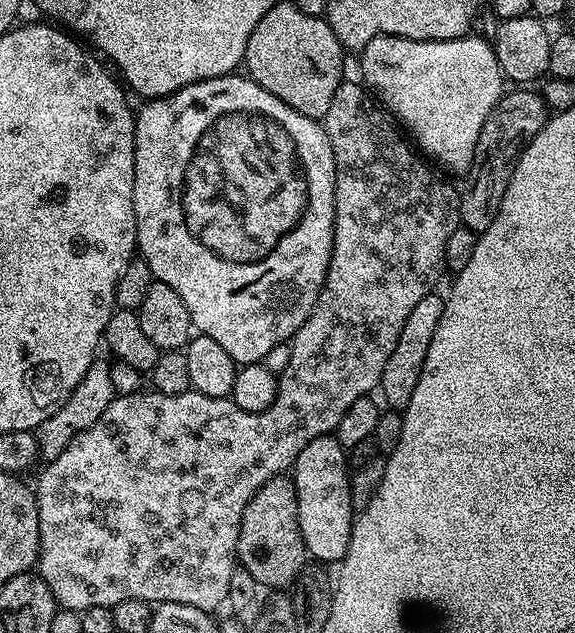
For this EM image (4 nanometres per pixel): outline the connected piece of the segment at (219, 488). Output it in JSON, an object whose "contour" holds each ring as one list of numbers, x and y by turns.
{"contour":[[351,79,341,81,338,91,334,91,334,99,330,99,330,111,322,119,322,124,324,133,332,140,336,164,336,222,332,258,328,264,324,286,306,323,302,323,300,330,292,336,290,363,283,373,279,374,280,390,276,393,274,403,261,413,247,413,229,398,211,397,195,391,178,395,141,391,121,393,113,397,110,407,102,411,102,419,98,419,94,427,86,427,86,431,77,433,60,454,47,462,48,466,41,471,36,483,34,482,40,532,38,575,44,580,46,587,50,587,59,608,79,611,90,607,111,607,126,599,138,599,149,603,162,601,186,603,190,607,198,607,205,611,216,611,219,605,223,606,230,591,230,575,238,567,236,548,242,527,242,515,254,494,272,477,287,474,295,466,302,447,306,447,310,439,327,437,335,431,342,415,346,415,346,410,350,407,350,403,354,403,354,399,369,396,373,392,371,389,375,390,379,386,382,371,386,371,386,359,390,359,391,353,394,352,398,335,402,335,402,326,405,325,410,311,414,311,414,306,435,290,436,280,444,265,446,242,461,224,460,195,457,186,447,185,439,177,441,176,439,172,431,173,423,165,425,162,418,156,417,150,405,140,401,130,393,124,389,114,377,104,373,94,363,84,355,85]]}

